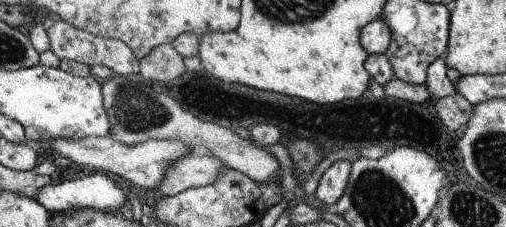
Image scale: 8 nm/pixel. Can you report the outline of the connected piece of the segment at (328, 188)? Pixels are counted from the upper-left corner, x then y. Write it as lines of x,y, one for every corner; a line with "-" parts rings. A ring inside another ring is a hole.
337,160
333,162
321,179
319,180
319,186
315,190
315,198
327,208
332,208
337,204
339,198
345,194
345,188
350,178
350,170
352,164
349,160

